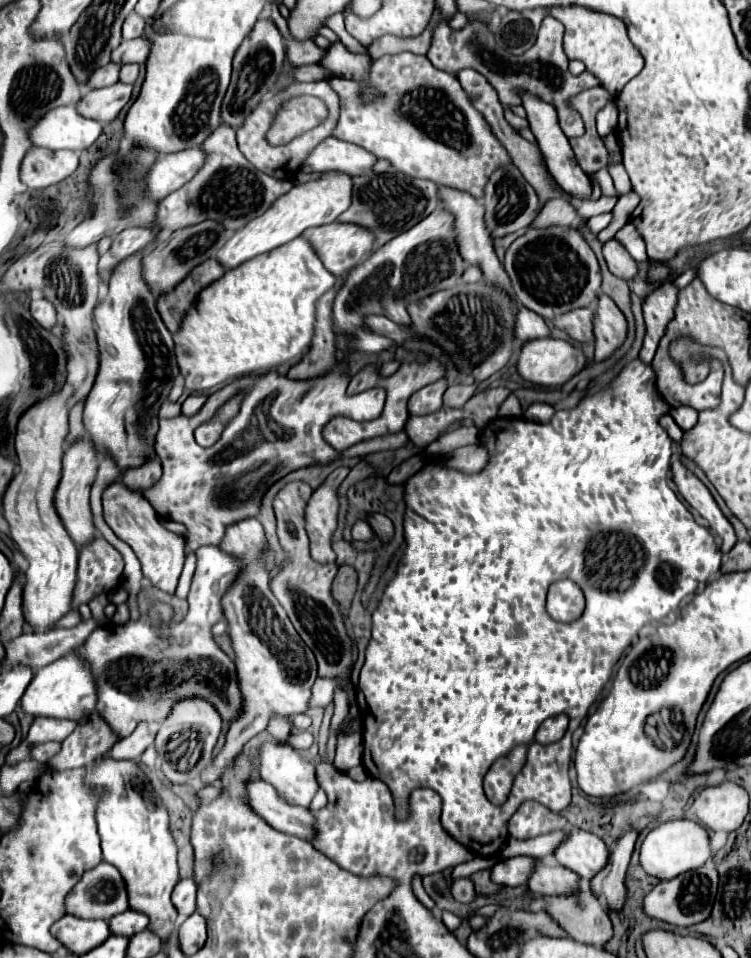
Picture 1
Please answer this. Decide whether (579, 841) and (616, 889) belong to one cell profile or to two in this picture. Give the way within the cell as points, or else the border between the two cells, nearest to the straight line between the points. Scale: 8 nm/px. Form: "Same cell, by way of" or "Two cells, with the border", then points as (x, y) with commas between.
Two cells, with the border (592, 881), (592, 878), (594, 878), (596, 874), (599, 874), (606, 867), (606, 864), (610, 859), (612, 847)

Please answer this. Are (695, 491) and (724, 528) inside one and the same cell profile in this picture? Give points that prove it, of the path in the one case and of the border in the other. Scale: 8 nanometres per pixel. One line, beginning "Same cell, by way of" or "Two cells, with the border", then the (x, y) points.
Same cell, by way of (718, 516)

